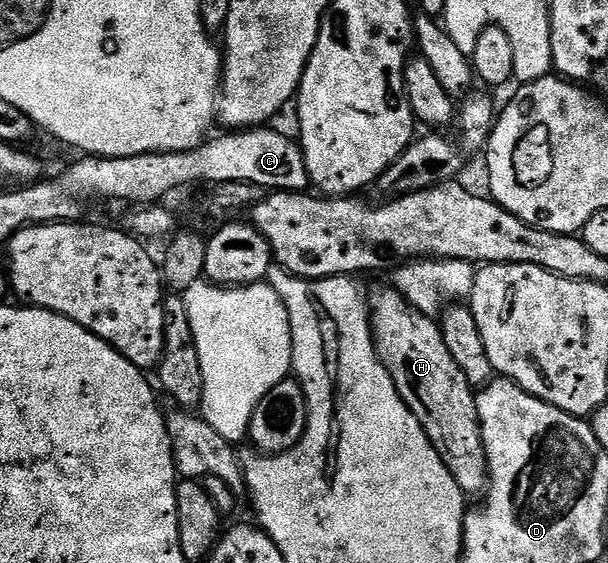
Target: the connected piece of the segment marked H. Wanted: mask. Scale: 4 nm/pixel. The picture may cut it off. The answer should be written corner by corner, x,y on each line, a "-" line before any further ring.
390,287
376,292
372,297
369,296
368,310
374,332
374,347
378,351
384,369
388,369
400,397
406,402
408,409
416,417
416,421
420,421
424,433
440,453
448,473
452,473
463,495
473,497
479,494
478,496
481,496
490,482
490,470
484,453
482,426
478,420
476,391
471,387
468,377
460,373
460,365
456,365
452,353
448,353
448,345
444,345
441,326
431,316
414,308
403,297
401,291

